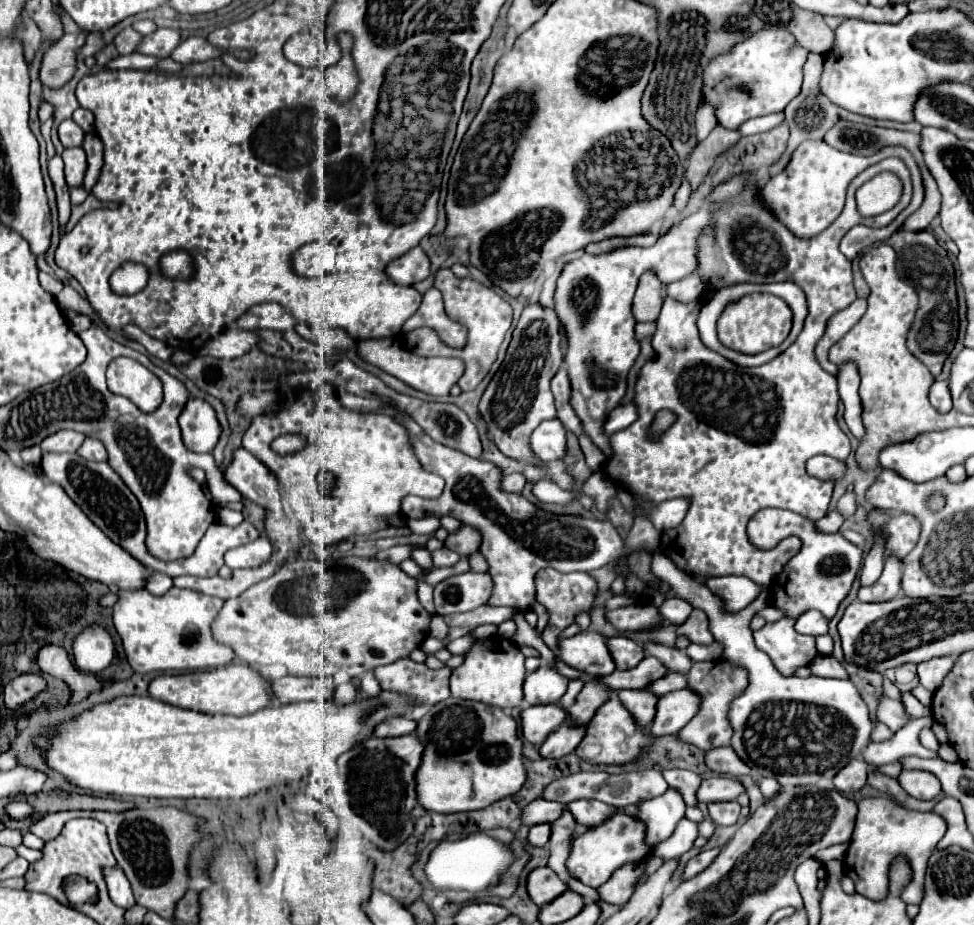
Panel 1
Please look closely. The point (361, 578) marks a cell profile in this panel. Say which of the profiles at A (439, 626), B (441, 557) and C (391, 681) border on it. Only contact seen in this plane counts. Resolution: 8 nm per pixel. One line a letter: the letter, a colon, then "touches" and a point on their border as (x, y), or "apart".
A: touches (429, 625)
B: apart
C: touches (390, 663)

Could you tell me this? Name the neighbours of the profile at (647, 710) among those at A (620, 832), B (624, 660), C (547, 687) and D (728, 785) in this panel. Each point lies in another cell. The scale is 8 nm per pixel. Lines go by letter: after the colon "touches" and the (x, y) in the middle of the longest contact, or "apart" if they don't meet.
A: apart
B: apart
C: apart
D: apart

